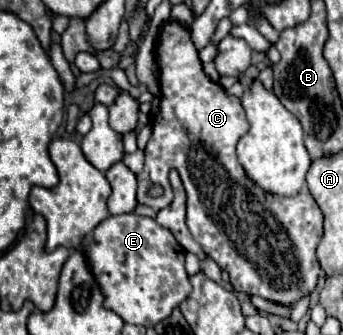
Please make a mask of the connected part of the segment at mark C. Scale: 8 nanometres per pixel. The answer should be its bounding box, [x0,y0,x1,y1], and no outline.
[137,20,323,304]

